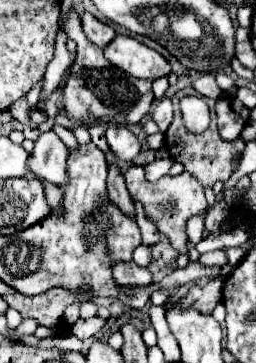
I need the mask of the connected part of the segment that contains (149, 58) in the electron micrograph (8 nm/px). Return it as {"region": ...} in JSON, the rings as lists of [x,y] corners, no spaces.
{"region":[[[116,35],[116,39],[104,49],[104,55],[114,67],[132,77],[160,79],[170,75],[170,63],[158,51],[128,35]]]}

